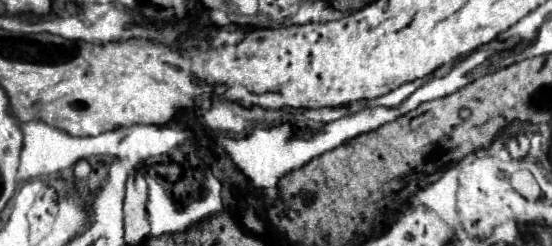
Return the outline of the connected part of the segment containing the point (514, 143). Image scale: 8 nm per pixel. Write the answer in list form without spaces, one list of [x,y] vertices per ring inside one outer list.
[[[518,134],[516,138],[508,140],[508,152],[514,160],[522,160],[528,156],[530,152],[530,140],[524,134]]]

